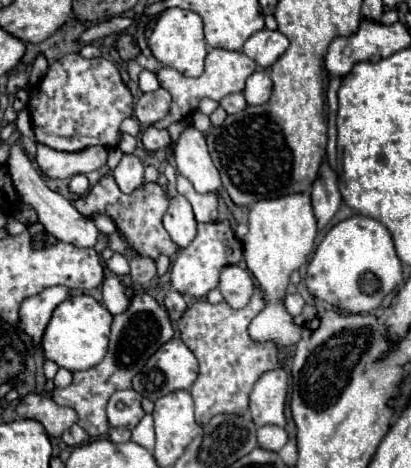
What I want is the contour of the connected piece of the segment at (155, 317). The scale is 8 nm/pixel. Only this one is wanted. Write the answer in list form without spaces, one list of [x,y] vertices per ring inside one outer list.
[[[135,294],[131,298],[129,308],[123,314],[117,314],[113,318],[111,326],[111,338],[109,338],[109,350],[105,358],[81,372],[73,372],[73,382],[67,388],[55,388],[53,400],[61,406],[69,406],[79,414],[79,426],[91,434],[93,438],[99,438],[99,434],[105,434],[113,442],[127,442],[131,438],[131,432],[127,428],[109,428],[107,416],[105,416],[105,406],[107,400],[115,390],[131,388],[133,376],[143,368],[143,364],[149,360],[151,354],[155,354],[165,342],[173,338],[175,330],[169,320],[169,312],[157,304],[157,300],[149,294]]]

